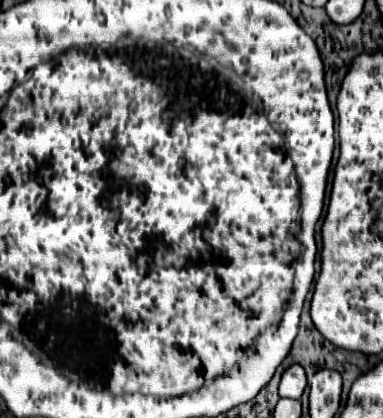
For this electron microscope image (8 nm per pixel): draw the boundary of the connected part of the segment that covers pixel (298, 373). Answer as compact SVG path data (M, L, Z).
M293 364L293 366L289 366L289 368L283 372L283 376L281 376L279 396L281 396L281 398L301 398L305 386L307 386L305 370L303 370L299 364Z

